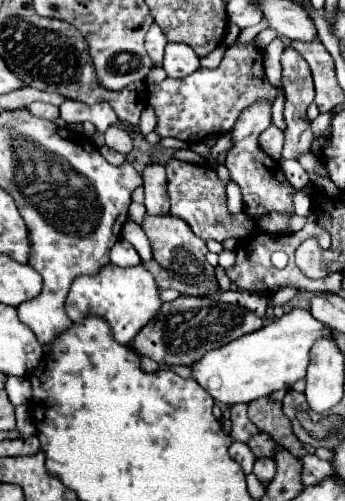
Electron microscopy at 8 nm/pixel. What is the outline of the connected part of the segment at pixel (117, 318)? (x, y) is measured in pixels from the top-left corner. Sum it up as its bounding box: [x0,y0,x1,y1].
[66,264,162,344]

